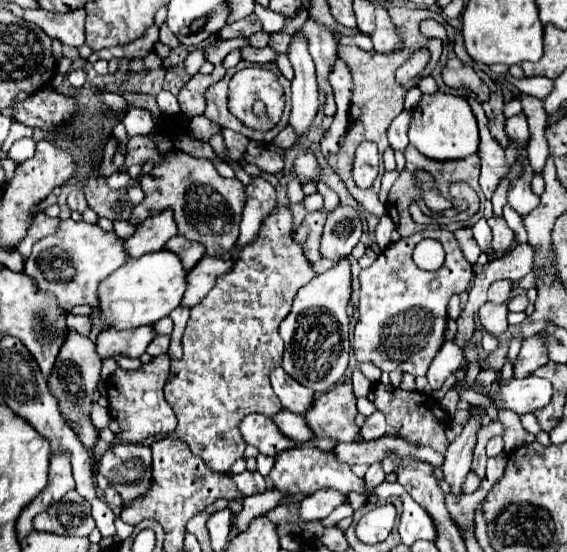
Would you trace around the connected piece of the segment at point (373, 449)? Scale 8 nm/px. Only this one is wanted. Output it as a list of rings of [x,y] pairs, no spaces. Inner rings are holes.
[[[382,436],[378,440],[372,442],[350,442],[350,444],[342,444],[338,442],[332,452],[336,456],[338,462],[354,466],[354,464],[374,464],[384,460],[386,452],[396,452],[400,456],[414,456],[418,460],[430,462],[432,466],[442,466],[444,456],[440,456],[438,452],[434,452],[430,446],[418,446],[412,442],[406,442],[402,438],[394,438],[394,436]]]

